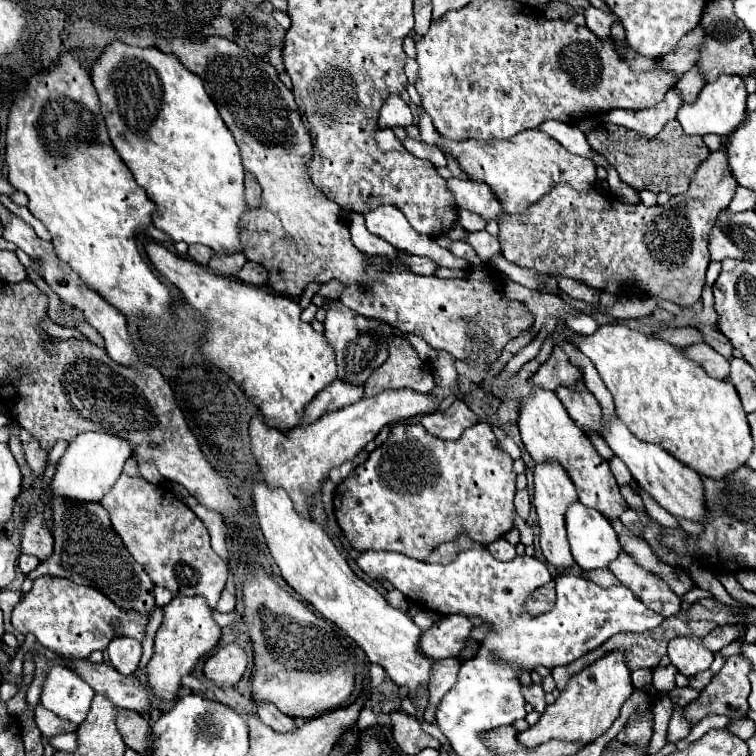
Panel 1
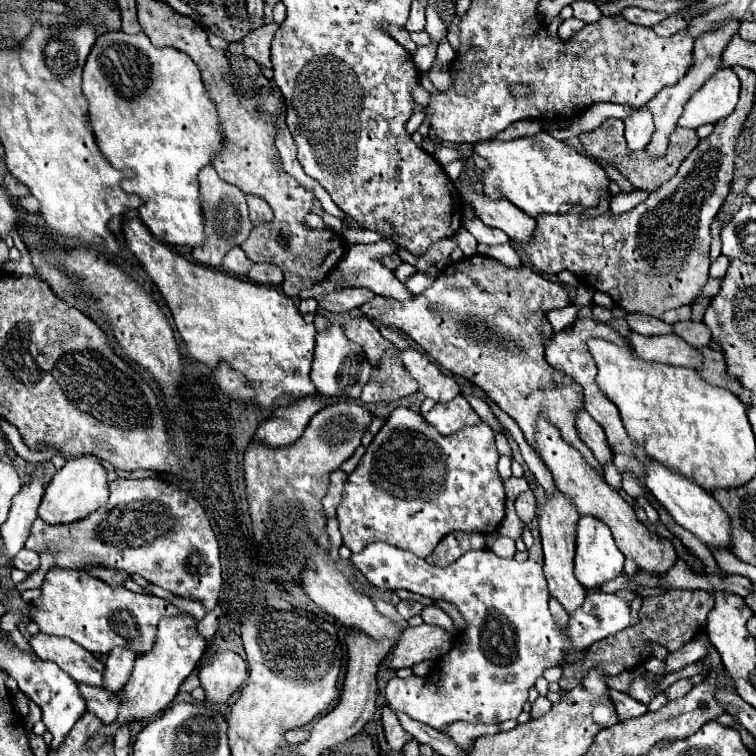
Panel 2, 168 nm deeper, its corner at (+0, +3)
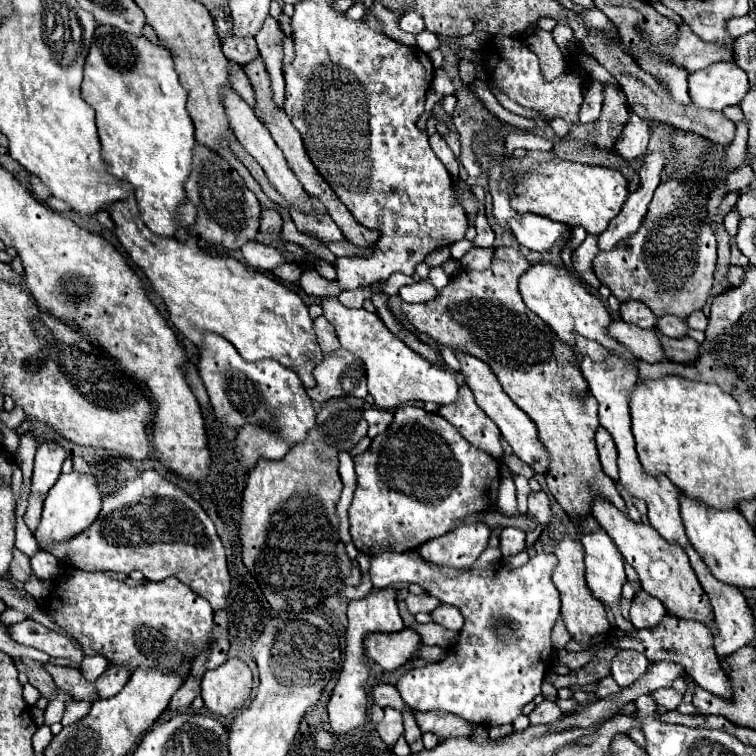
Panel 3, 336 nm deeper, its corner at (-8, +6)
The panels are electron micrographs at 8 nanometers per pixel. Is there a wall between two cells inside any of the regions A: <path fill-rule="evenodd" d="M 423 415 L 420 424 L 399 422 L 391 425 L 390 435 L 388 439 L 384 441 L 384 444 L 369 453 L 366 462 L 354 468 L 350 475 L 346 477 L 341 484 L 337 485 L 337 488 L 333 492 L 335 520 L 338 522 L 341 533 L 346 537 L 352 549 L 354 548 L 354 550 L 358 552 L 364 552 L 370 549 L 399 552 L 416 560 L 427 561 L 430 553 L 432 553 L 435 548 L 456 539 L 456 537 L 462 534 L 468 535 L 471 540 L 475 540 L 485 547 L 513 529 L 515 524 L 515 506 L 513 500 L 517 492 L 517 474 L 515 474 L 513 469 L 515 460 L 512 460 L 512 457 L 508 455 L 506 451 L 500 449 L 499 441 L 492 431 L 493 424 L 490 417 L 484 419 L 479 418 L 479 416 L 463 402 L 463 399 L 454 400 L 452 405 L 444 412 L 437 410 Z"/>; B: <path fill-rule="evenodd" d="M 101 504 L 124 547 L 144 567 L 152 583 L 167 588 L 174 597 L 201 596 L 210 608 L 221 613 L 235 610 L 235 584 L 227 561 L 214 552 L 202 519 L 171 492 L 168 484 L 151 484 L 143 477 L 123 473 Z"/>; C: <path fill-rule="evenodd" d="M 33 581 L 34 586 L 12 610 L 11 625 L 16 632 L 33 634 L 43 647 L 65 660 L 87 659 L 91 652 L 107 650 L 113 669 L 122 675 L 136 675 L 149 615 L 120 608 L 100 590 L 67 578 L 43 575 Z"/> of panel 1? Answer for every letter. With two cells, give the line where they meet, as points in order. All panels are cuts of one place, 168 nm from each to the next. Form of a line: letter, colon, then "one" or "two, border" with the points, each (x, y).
A: two, border (479, 418), (456, 439), (452, 440), (435, 437), (421, 423)
B: two, border (229, 573), (226, 576), (226, 581), (217, 599), (215, 608)
C: two, border (140, 643), (132, 637), (116, 636), (106, 646), (107, 649)

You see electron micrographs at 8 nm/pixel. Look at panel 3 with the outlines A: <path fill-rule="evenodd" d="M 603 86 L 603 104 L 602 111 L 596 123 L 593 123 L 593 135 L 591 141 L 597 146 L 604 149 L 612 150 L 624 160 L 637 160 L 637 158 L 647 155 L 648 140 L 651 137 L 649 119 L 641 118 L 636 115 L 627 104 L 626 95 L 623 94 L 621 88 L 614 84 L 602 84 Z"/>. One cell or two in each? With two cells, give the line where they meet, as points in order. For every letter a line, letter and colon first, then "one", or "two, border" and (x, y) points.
A: two, border (630, 110), (629, 118), (613, 143), (612, 149)

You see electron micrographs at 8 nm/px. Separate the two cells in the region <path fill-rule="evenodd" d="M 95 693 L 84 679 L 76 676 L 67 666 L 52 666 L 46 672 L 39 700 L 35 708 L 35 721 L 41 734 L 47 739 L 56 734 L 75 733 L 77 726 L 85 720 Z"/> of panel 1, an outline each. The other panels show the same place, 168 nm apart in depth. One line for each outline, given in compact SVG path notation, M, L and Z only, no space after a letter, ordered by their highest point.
M57 665L44 676L39 705L57 718L78 726L88 715L94 695L94 690L84 679L67 666Z
M36 706L34 713L36 724L41 734L47 739L52 738L56 734L75 733L77 726L73 726L66 720L57 718L54 713L46 710L44 706Z

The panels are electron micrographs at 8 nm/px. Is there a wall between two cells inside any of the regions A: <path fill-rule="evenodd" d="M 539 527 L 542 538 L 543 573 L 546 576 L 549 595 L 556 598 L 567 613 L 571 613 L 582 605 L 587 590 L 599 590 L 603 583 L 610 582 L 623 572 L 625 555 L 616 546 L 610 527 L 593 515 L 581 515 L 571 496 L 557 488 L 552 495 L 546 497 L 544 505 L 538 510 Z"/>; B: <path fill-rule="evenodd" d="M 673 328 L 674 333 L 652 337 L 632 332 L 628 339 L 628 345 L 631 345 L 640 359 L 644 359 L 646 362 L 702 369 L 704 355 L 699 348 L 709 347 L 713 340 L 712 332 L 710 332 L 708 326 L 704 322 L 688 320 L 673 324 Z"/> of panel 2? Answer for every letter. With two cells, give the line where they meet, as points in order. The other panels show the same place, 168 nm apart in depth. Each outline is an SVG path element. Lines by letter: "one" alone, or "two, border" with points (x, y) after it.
A: two, border (581, 515), (577, 519), (575, 527), (573, 572), (575, 578), (587, 589)
B: two, border (674, 332), (677, 336), (698, 348)

